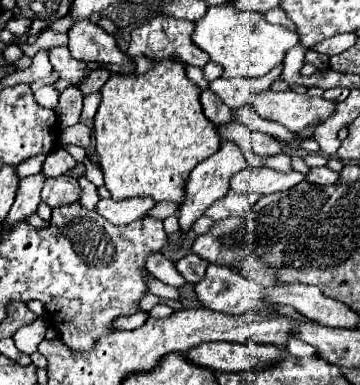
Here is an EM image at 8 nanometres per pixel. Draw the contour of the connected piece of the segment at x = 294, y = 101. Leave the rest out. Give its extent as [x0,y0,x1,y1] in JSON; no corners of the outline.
[251,90,337,134]

